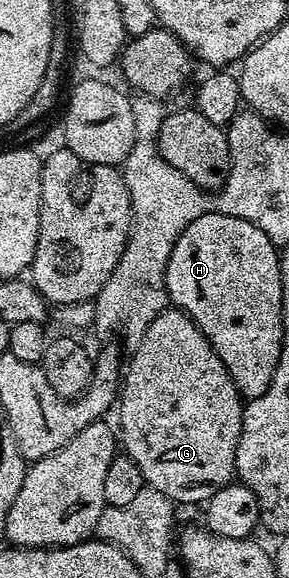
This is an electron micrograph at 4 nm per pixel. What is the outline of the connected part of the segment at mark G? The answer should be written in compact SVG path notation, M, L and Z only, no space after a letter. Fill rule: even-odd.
M168 309L160 313L149 325L149 329L139 340L139 348L130 356L131 364L126 364L125 374L121 379L121 394L117 399L121 447L130 459L141 469L146 486L159 490L165 497L179 505L199 505L216 495L222 487L232 482L235 475L235 450L239 444L239 434L243 424L244 400L235 388L227 366L219 360L219 355L211 348L211 343L199 332L199 327L189 318L185 311Z

